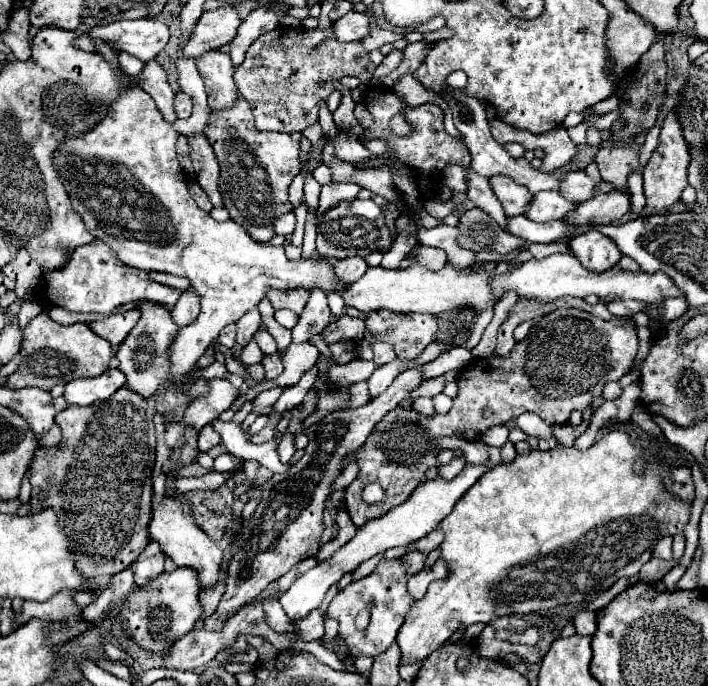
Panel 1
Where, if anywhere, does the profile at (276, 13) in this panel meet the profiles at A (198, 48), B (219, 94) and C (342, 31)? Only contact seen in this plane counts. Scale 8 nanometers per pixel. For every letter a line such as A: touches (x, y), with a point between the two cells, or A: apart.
A: touches (235, 34)
B: touches (230, 59)
C: apart

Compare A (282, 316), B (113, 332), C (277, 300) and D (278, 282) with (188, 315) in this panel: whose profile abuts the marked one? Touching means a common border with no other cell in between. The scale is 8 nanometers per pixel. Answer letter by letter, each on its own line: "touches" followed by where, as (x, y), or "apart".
A: apart
B: apart
C: apart
D: touches (199, 310)

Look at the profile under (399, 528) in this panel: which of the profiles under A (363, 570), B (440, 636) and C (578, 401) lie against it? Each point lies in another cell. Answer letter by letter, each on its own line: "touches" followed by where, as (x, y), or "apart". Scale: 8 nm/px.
A: touches (365, 560)
B: touches (461, 496)
C: touches (394, 507)

